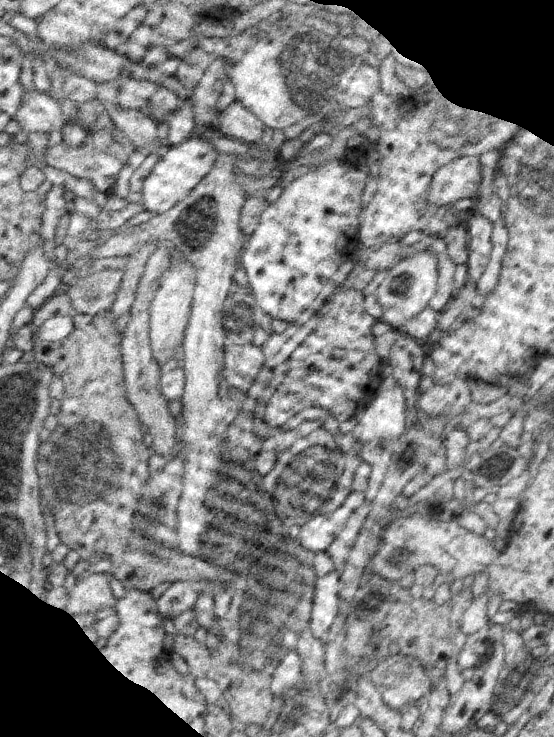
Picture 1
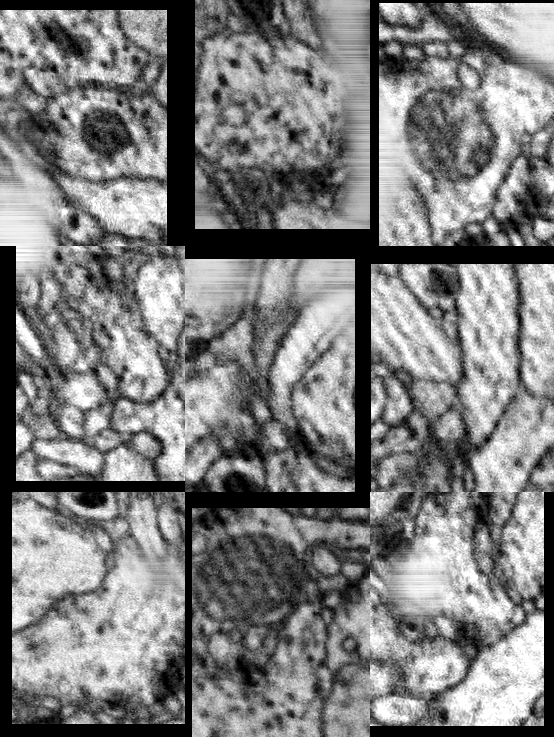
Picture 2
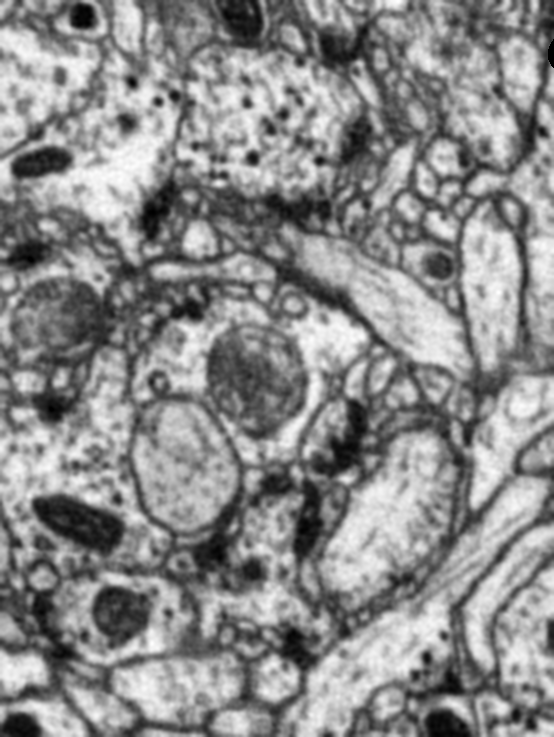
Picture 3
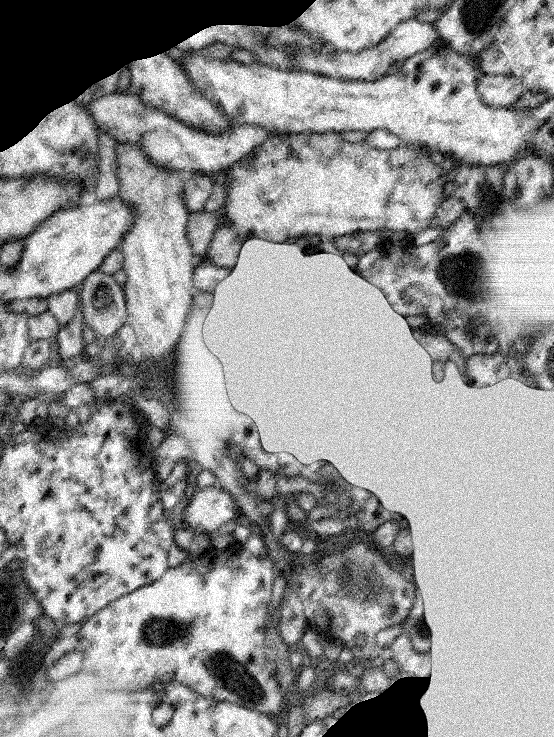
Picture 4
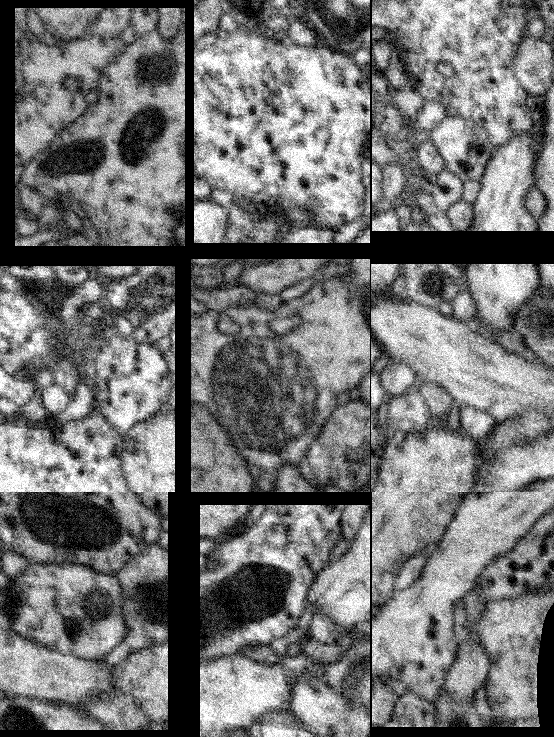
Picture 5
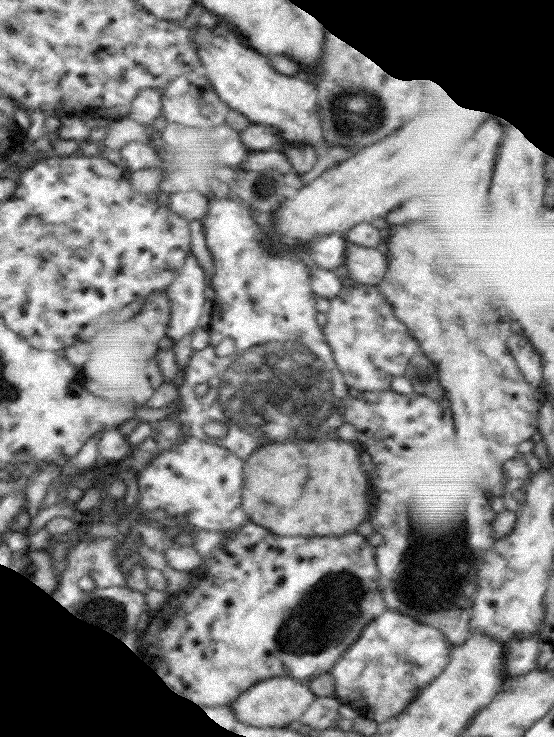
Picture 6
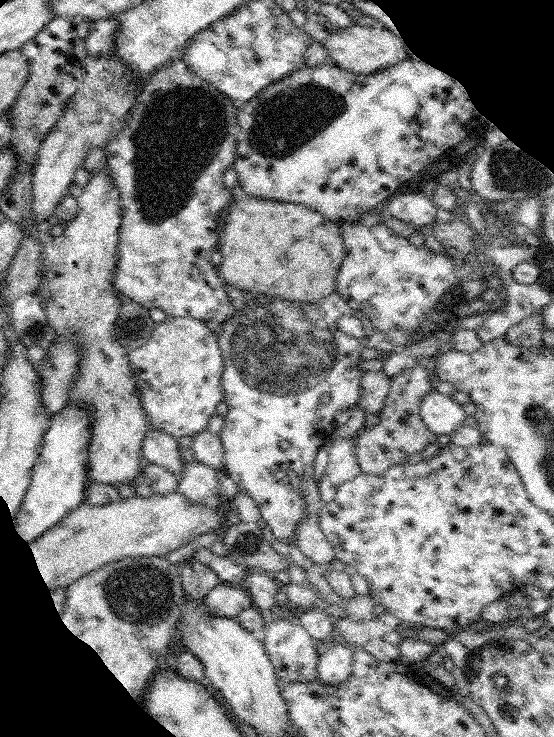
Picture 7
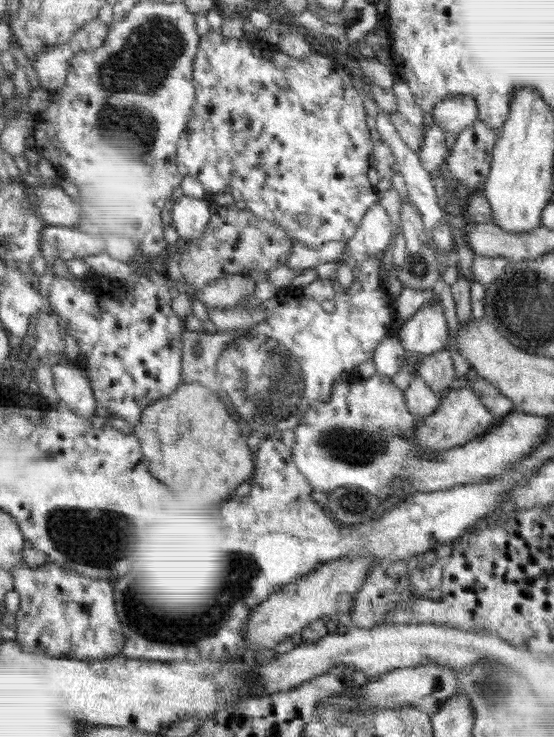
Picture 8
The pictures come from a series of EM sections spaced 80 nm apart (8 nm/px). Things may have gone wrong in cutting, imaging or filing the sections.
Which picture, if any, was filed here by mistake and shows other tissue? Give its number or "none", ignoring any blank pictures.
1

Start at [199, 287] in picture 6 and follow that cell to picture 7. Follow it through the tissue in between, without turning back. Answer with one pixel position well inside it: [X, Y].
[342, 467]

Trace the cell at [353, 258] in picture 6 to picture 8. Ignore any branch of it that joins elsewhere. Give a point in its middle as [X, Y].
[422, 401]

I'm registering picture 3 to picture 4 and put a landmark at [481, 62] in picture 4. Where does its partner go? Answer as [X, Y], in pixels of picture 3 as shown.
[413, 711]

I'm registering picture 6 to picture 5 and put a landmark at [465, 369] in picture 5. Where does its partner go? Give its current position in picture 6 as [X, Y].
[356, 199]

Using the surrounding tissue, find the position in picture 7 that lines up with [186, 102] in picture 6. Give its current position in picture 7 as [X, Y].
[297, 650]

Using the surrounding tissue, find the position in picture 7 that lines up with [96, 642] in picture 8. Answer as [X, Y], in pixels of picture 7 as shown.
[213, 47]

